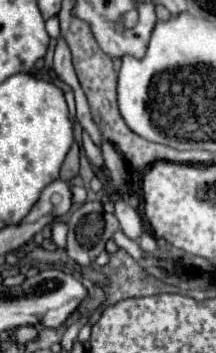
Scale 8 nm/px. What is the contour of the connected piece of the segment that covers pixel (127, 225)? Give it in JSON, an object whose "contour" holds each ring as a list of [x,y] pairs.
{"contour":[[[118,202],[114,214],[116,214],[118,222],[120,222],[122,232],[124,232],[128,238],[140,236],[140,232],[142,232],[142,222],[140,222],[140,216],[138,216],[138,212],[136,212],[134,208],[130,208],[130,206],[124,204],[124,202]]]}

